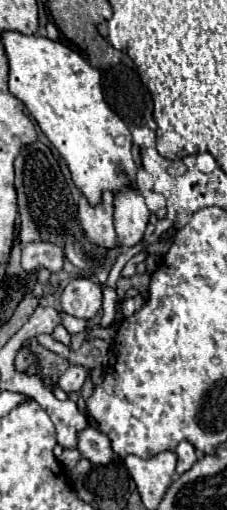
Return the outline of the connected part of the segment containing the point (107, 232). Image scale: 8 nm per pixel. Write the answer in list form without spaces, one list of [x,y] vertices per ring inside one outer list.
[[[103,192],[101,202],[97,206],[91,206],[85,196],[79,200],[79,220],[85,230],[85,234],[91,238],[91,242],[113,248],[117,244],[117,234],[113,228],[113,194]]]

